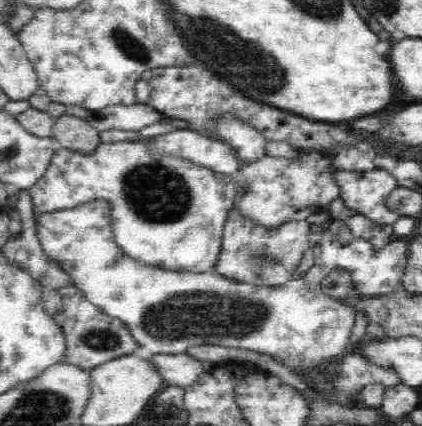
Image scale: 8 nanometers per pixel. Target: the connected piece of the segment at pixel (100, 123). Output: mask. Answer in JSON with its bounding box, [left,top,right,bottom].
[82,103,161,134]

